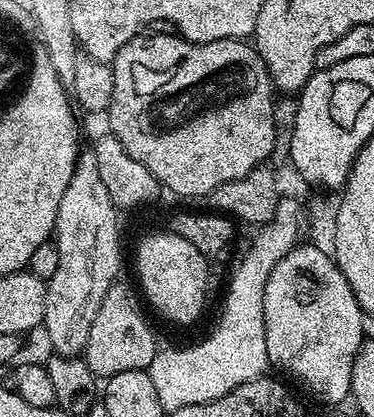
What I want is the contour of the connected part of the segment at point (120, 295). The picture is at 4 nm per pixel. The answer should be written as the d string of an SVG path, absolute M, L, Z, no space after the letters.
M121 284L110 286L100 303L100 312L96 312L96 320L92 320L92 332L88 332L84 357L88 368L99 380L111 378L120 372L149 371L152 360L160 349L159 343L154 343L154 334L146 323L143 303L139 295L135 294Z

